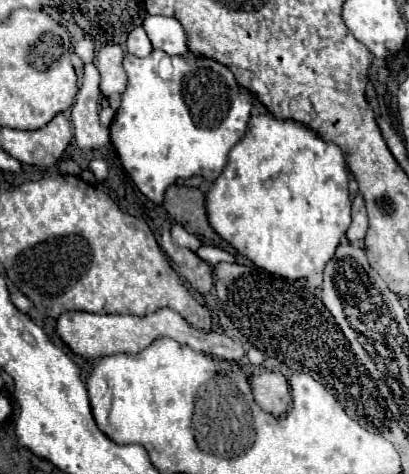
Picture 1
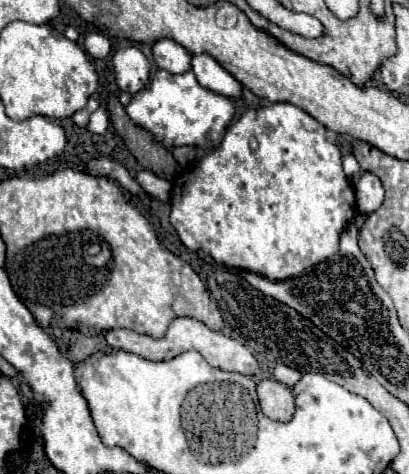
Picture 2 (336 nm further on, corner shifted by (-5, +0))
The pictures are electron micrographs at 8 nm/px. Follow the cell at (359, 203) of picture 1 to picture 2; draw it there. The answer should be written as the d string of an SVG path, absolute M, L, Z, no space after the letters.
M369 171L363 173L361 179L355 183L355 197L357 197L357 207L363 215L379 209L385 199L381 179Z

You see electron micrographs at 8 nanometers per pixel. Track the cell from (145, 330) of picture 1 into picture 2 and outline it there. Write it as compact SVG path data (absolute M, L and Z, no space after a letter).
M189 317L175 319L169 325L167 335L163 339L151 339L149 335L139 335L131 329L113 329L105 335L105 339L113 349L123 349L123 351L135 353L143 359L149 359L149 361L167 361L167 359L173 359L173 357L193 349L193 351L199 351L211 367L217 367L221 371L233 371L233 373L243 373L243 375L259 373L259 363L243 339L227 336L220 331L211 331L205 323L201 323L197 319L189 319Z

